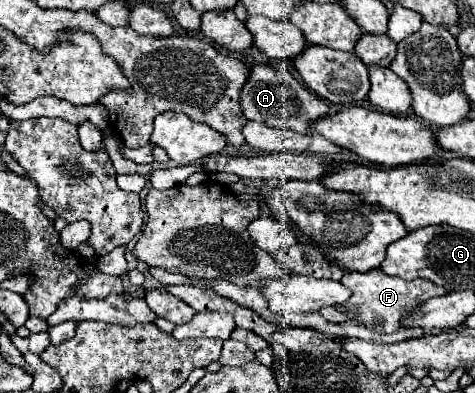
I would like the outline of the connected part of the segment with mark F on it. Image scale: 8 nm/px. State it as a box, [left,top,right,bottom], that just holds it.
[335,269,447,333]

